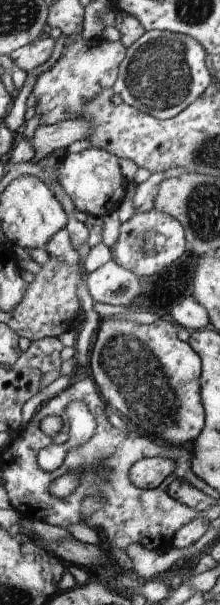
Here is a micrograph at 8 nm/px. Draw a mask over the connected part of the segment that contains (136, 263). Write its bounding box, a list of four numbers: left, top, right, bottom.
[110,209,187,277]

